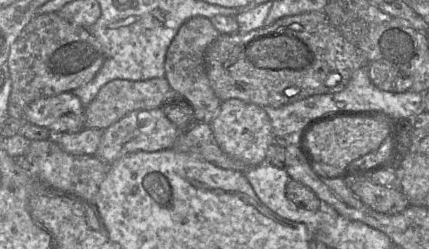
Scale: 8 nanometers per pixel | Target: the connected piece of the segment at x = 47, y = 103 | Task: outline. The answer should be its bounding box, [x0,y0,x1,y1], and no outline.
[22,92,86,137]

